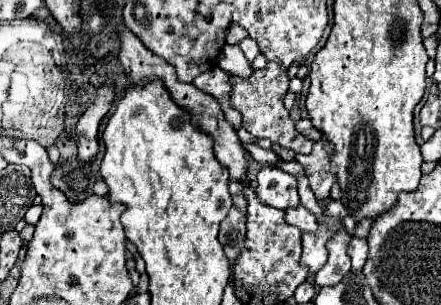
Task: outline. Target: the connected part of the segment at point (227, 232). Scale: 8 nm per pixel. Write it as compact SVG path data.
M232 208L232 212L222 220L218 240L230 262L230 270L234 270L246 240L246 216L238 208Z

